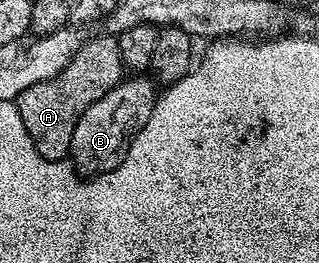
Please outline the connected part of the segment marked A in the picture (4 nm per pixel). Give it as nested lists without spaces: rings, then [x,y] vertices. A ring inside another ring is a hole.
[[[102,37],[91,38],[88,42],[86,39],[60,74],[25,88],[25,92],[18,96],[21,124],[25,124],[25,132],[29,132],[44,163],[58,164],[70,155],[71,137],[78,118],[91,104],[118,86],[124,77],[125,67],[121,60],[118,37]]]

